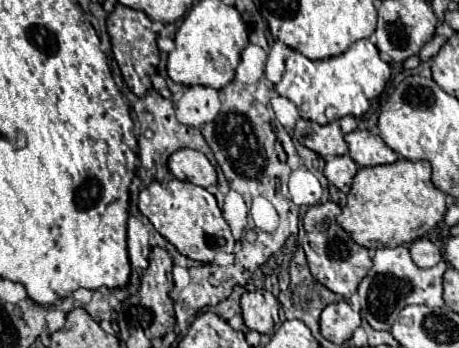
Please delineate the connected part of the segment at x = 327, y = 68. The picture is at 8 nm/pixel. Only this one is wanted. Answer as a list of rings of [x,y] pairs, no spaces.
[[[359,39],[343,55],[325,61],[311,61],[303,53],[291,51],[287,59],[287,71],[275,85],[275,91],[291,99],[303,119],[327,125],[341,119],[343,115],[361,117],[371,107],[371,99],[381,95],[389,77],[391,67],[381,59],[375,43],[371,39]]]

